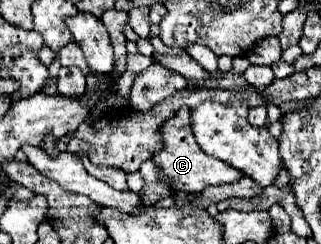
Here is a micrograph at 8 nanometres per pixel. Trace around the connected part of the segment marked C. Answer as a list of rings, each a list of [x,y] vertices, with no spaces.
[[[184,106],[160,126],[160,132],[164,138],[164,148],[152,156],[154,164],[162,172],[160,180],[164,180],[172,190],[182,190],[182,192],[202,192],[206,186],[220,186],[220,184],[240,180],[244,176],[242,172],[236,172],[236,168],[232,168],[230,164],[224,164],[202,152],[202,148],[196,144],[196,140],[192,136],[192,128],[188,124],[188,112],[190,112],[190,108]]]

